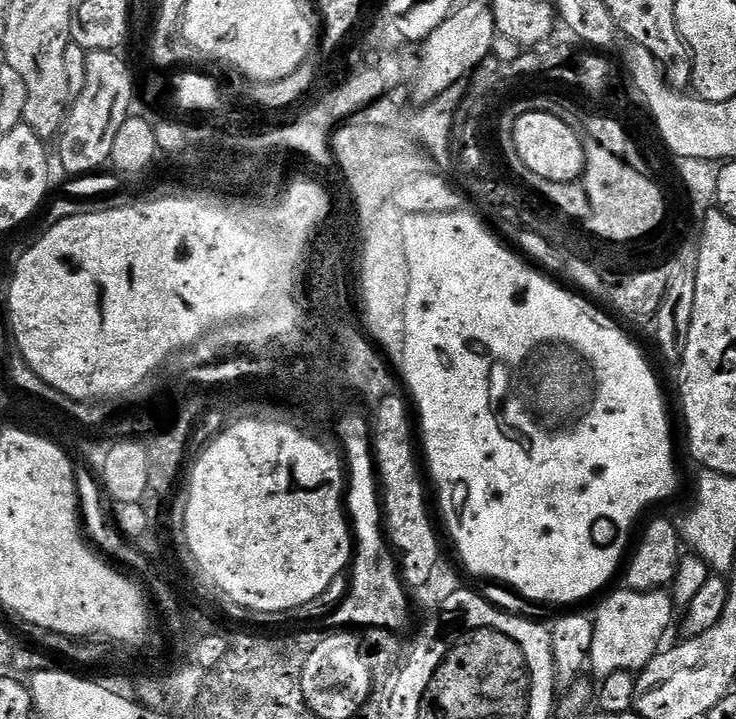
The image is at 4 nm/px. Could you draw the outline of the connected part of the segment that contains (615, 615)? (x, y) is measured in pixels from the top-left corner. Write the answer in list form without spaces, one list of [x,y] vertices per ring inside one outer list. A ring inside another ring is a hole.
[[[609,591],[592,620],[594,638],[588,655],[588,668],[597,681],[605,680],[610,674],[631,672],[638,674],[661,651],[664,635],[672,624],[674,605],[667,591],[655,592]]]

